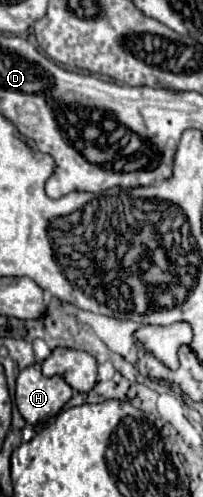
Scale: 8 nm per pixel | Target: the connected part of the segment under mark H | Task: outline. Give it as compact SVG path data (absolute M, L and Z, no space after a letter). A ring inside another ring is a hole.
M28 366L16 380L16 406L26 422L44 424L70 400L72 388L62 376L46 378L38 366Z

